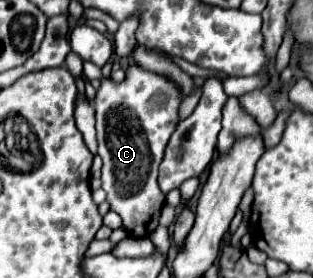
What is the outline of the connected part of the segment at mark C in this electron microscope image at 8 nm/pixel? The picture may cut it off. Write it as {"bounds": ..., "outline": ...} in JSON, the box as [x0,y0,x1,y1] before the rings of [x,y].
{"bounds":[95,64,183,238],"outline":[[[139,64],[127,68],[123,82],[101,80],[103,84],[95,96],[95,112],[99,156],[103,158],[103,190],[107,192],[111,210],[123,218],[129,236],[143,238],[157,228],[165,204],[165,194],[157,184],[157,168],[171,134],[181,122],[179,106],[183,92],[171,78],[149,72]]]}

